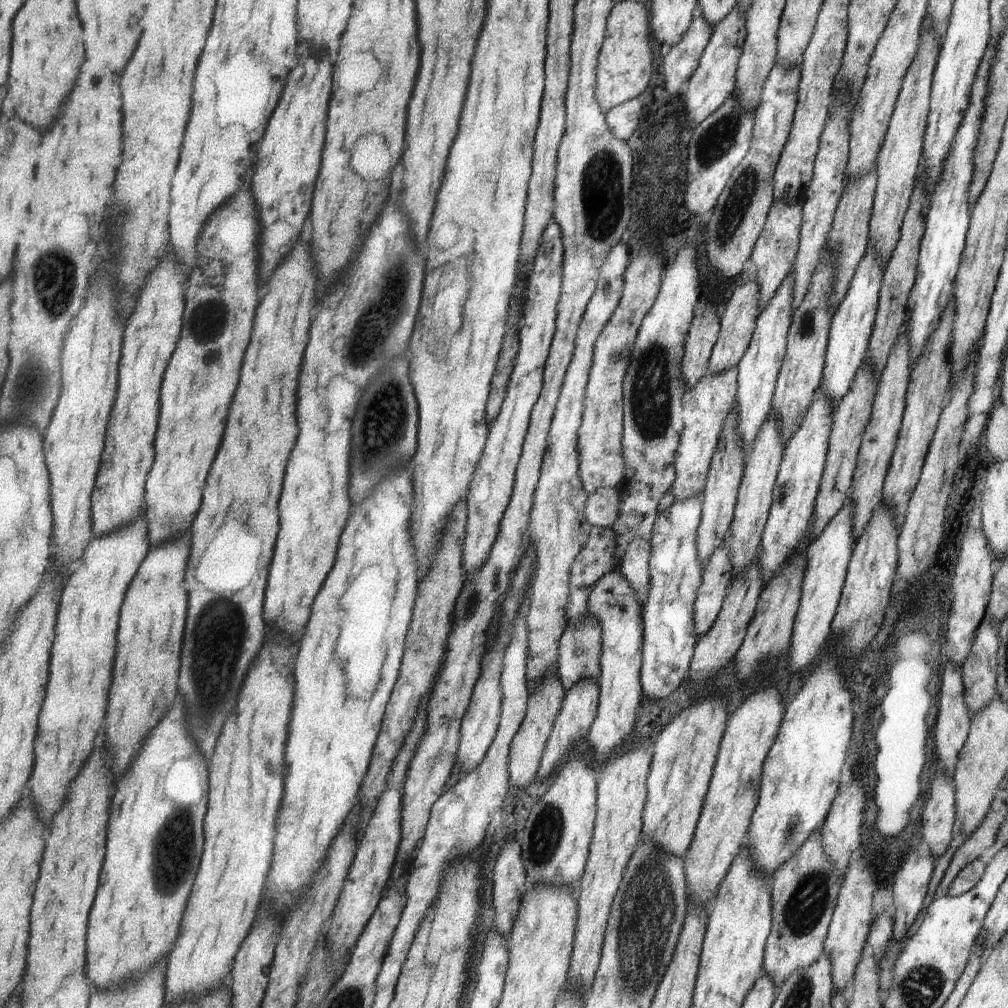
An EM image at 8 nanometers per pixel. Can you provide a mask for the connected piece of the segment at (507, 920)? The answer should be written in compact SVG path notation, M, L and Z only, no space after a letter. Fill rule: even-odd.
M511 838L499 855L493 876L493 900L497 910L495 930L509 938L514 930L523 899L530 892L526 863L522 857L522 846Z

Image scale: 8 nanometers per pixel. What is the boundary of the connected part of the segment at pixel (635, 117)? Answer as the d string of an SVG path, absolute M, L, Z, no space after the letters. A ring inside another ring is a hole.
M637 97L612 108L606 113L606 119L615 136L622 141L628 141L636 128L639 128L641 112L643 112L643 104Z

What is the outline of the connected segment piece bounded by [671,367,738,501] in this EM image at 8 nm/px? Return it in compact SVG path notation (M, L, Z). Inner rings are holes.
M736 367L720 373L711 373L707 370L699 380L699 384L686 392L684 415L686 424L676 460L678 476L671 490L677 501L700 497L705 488L710 460L719 444L724 423L737 402L737 374Z

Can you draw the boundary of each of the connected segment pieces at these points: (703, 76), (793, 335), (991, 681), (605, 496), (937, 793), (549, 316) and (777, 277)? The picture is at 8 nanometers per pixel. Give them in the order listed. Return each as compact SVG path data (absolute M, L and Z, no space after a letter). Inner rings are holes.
M736 7L725 19L714 26L710 42L702 52L701 60L695 74L686 85L683 96L684 112L688 124L694 128L705 120L713 111L717 111L734 90L734 74L737 71L738 58L742 54L742 44L746 38L745 13Z
M825 246L820 256L819 266L811 275L808 291L793 311L787 329L784 357L776 376L770 402L770 412L774 415L783 446L799 428L804 414L811 404L814 392L820 384L827 335L833 314L833 309L828 304L832 270L834 269L834 265L830 262L831 255L832 253L827 251Z
M983 617L971 645L971 652L961 666L963 700L970 714L980 711L996 690L997 626Z
M598 488L588 494L586 517L593 526L612 528L620 513L621 488Z
M938 769L921 812L922 840L929 847L933 860L947 850L952 835L954 804L952 778Z
M552 221L544 232L534 262L534 269L529 276L524 314L518 330L520 349L514 360L514 369L508 384L506 399L499 416L495 422L490 424L490 436L486 450L470 484L470 494L467 498L468 525L464 546L466 576L487 562L491 549L498 539L505 511L511 502L518 464L522 459L532 412L544 387L544 372L555 336L558 304L562 295L563 263L563 231L559 224Z
M773 201L767 213L764 228L759 233L757 244L751 255L755 275L751 278L758 284L758 308L764 309L777 287L792 270L792 262L798 251L798 232L802 217L801 204L788 205L783 201Z

